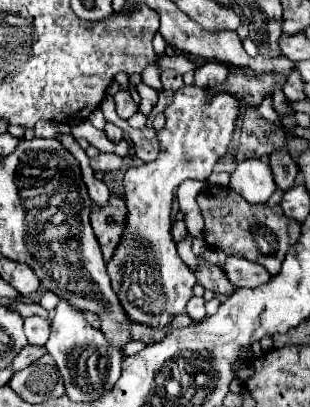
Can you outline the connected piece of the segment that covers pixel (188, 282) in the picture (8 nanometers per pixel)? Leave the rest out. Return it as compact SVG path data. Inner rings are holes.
M183 86L179 92L175 92L173 102L165 108L167 122L165 126L157 132L159 140L159 156L153 162L131 166L125 172L125 200L127 200L127 232L123 238L123 244L119 244L119 252L107 262L107 272L111 276L111 286L115 288L123 308L131 314L131 320L149 328L169 328L173 318L179 312L185 312L187 300L193 296L191 288L195 286L195 276L193 272L185 266L185 262L179 258L175 250L175 242L171 238L171 202L173 202L173 192L183 180L207 180L209 174L213 172L213 166L227 154L229 144L233 140L235 124L239 118L241 110L241 100L235 98L233 94L227 92L217 92L211 94L207 88L199 86Z

